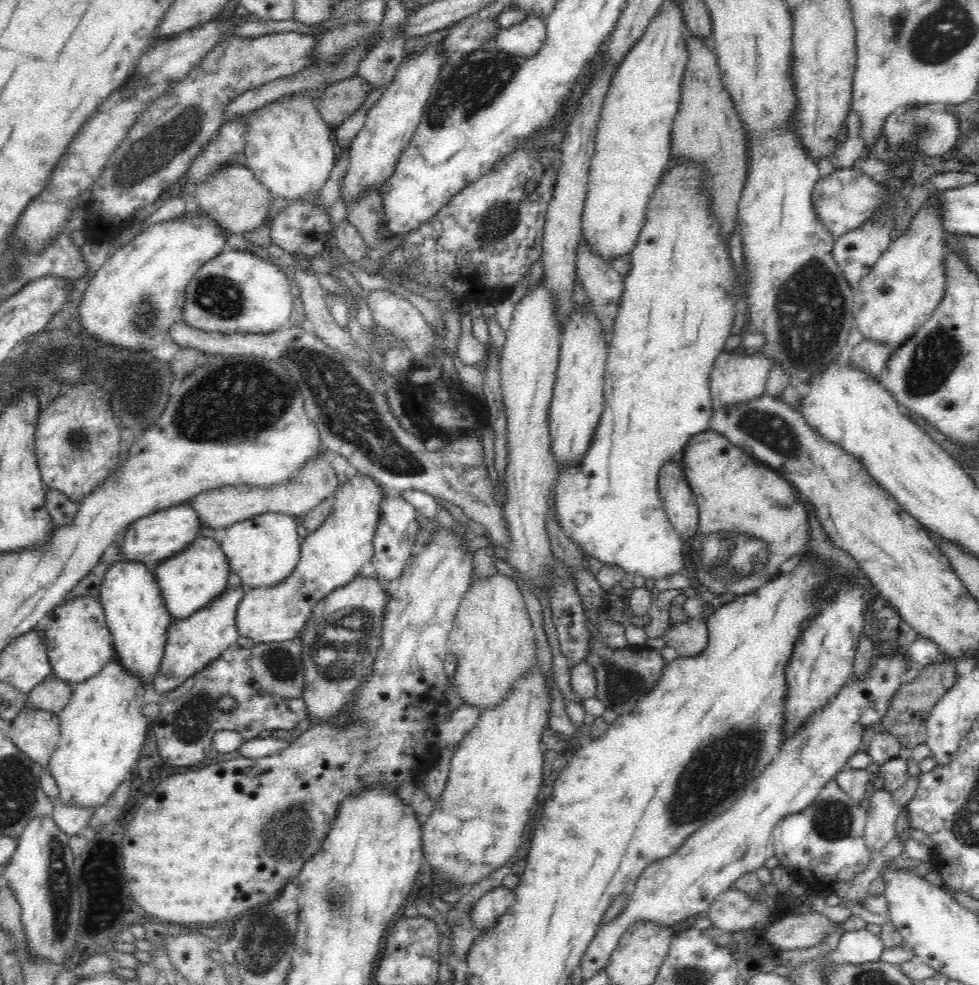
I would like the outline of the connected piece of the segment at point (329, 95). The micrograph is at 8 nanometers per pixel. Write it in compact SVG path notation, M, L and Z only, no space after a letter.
M357 74L332 83L319 98L317 109L328 125L337 127L352 116L374 90L369 82Z

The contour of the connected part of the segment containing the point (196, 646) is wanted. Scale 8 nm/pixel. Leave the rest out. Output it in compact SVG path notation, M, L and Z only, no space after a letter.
M227 585L226 590L208 602L204 608L196 610L188 618L176 619L172 622L168 627L168 640L160 668L153 678L153 687L158 694L170 692L178 684L182 684L188 676L202 670L206 664L216 660L224 650L237 643L240 633L235 623L236 611L246 590L244 585L236 588Z

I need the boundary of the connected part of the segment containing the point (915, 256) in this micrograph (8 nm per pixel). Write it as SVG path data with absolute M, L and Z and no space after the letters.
M937 190L924 200L924 204L912 217L907 230L893 238L890 246L882 253L872 270L860 281L858 288L853 290L855 327L863 334L863 338L889 344L894 349L898 348L932 316L935 308L940 304L947 285L944 248L944 236L947 232L941 225L939 215L941 192L942 190Z

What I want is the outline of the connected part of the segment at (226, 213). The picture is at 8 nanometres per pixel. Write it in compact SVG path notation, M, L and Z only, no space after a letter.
M243 163L226 165L208 175L194 191L201 212L220 225L224 233L242 236L260 228L268 218L271 192L256 180L254 173Z

